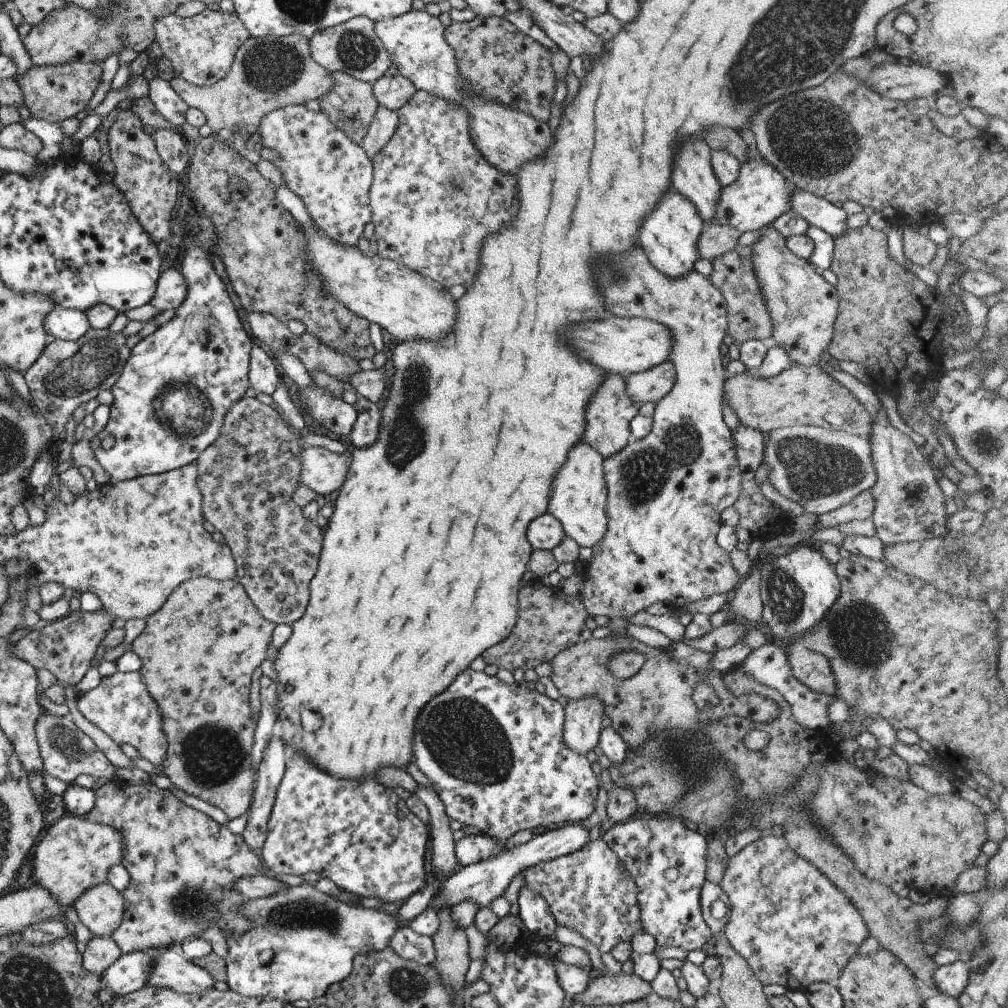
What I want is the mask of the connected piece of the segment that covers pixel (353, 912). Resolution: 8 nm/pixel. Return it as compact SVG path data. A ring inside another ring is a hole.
M314 883L285 887L267 898L244 900L237 914L247 918L251 928L241 936L233 934L225 940L226 985L244 997L269 996L288 1003L301 999L309 1003L323 996L328 986L341 982L351 972L355 955L381 952L389 944L391 936L402 927L395 920L395 914L386 914L379 909L347 906L331 895L321 893Z

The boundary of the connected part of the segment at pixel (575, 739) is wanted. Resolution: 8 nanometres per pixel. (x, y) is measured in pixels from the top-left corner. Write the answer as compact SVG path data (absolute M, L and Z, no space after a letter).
M595 696L567 700L564 706L563 742L569 750L585 755L598 744L605 706Z

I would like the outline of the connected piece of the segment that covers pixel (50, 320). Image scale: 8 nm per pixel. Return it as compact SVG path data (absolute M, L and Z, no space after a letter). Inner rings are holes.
M57 305L51 308L43 320L43 330L49 340L74 341L81 338L89 328L84 312Z

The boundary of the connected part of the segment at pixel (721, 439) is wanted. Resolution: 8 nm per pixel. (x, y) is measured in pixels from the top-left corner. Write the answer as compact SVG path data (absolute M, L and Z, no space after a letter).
M633 250L627 256L607 258L595 266L597 284L603 298L607 294L607 310L611 314L651 320L669 328L673 346L668 360L675 369L671 390L656 402L650 431L641 440L627 443L617 454L602 460L607 528L603 538L592 547L579 599L588 618L608 618L605 628L609 630L609 636L626 636L627 618L640 610L645 612L655 602L663 602L670 609L679 610L698 600L706 602L712 596L730 595L741 580L729 562L728 553L715 542L722 525L719 513L735 502L741 488L733 439L721 418L722 388L726 376L725 360L719 355L719 345L728 328L725 299L708 278L695 270L681 278L667 278L645 258L641 250Z

